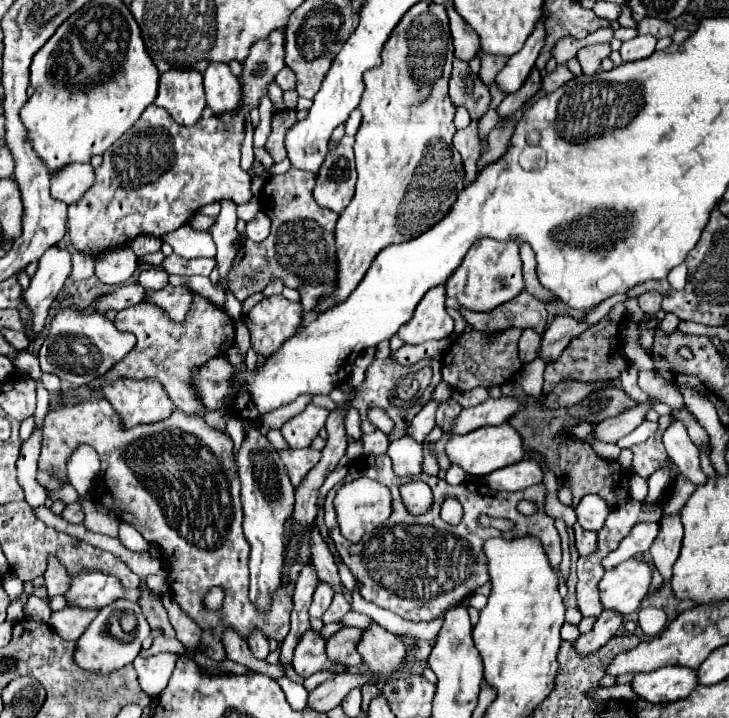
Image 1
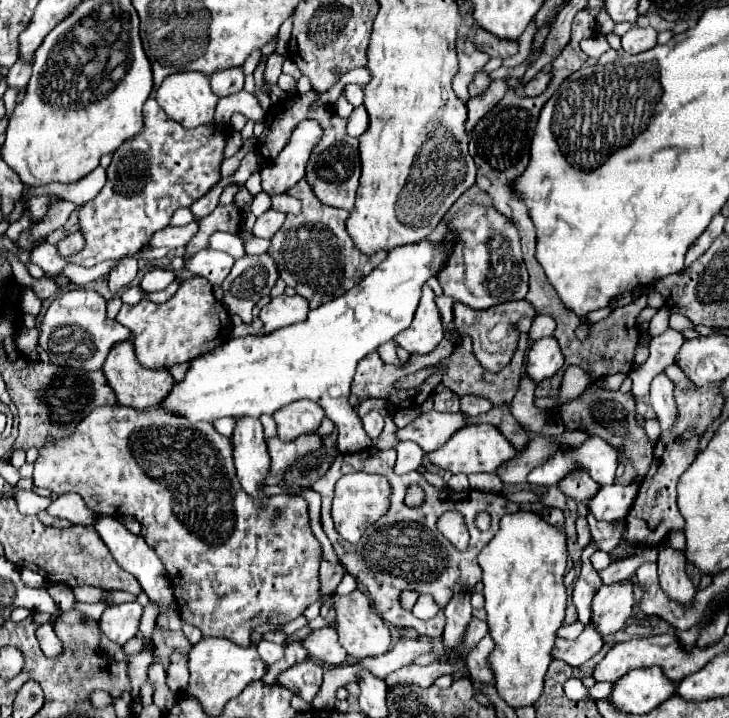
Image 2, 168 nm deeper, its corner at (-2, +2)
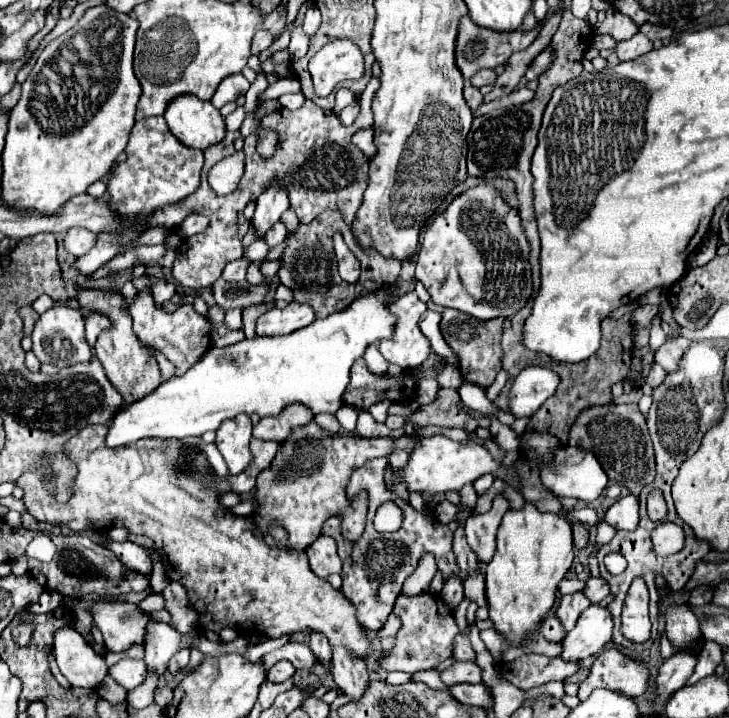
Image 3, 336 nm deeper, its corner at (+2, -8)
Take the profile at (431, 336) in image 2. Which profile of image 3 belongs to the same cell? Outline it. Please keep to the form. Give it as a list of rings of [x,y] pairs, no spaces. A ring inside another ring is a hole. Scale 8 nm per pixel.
[[[408,292],[402,294],[390,308],[398,316],[398,324],[394,336],[380,342],[380,352],[390,364],[398,364],[404,370],[416,368],[432,352],[428,338],[418,328],[418,320],[426,310],[426,304],[416,292]]]

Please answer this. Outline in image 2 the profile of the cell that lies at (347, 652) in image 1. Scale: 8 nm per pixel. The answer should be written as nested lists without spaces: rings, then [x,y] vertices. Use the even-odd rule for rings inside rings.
[[[334,628],[314,630],[302,640],[302,646],[308,650],[310,658],[318,662],[322,660],[326,664],[342,664],[348,658],[346,650],[342,650],[338,642],[338,634],[334,634]]]

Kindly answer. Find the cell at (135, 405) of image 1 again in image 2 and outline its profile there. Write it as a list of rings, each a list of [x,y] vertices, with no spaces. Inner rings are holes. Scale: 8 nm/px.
[[[132,340],[118,342],[118,344],[110,350],[110,354],[108,354],[102,370],[104,370],[104,374],[106,374],[106,378],[108,378],[110,386],[112,386],[112,390],[114,390],[116,396],[118,396],[118,404],[126,404],[126,406],[144,410],[144,408],[156,406],[158,402],[162,402],[162,398],[166,398],[166,394],[170,392],[170,386],[174,384],[174,378],[172,378],[170,372],[164,370],[164,368],[146,368],[146,366],[142,366],[142,364],[136,362],[136,360],[138,360],[138,358],[136,358],[136,354],[134,354],[134,344],[132,344]]]

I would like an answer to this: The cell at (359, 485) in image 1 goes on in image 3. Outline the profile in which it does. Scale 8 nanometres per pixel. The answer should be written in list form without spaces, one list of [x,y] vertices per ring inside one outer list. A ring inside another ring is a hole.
[[[310,422],[308,426],[294,430],[288,436],[288,440],[282,444],[270,470],[264,470],[256,482],[256,502],[260,504],[260,508],[254,512],[254,520],[260,526],[260,530],[264,532],[266,544],[270,544],[270,546],[274,544],[274,540],[268,536],[266,528],[268,528],[268,524],[272,524],[276,520],[280,526],[284,526],[288,530],[288,546],[292,550],[304,550],[318,538],[324,520],[332,516],[340,516],[343,536],[350,542],[357,541],[365,529],[368,497],[366,492],[360,493],[352,501],[346,496],[344,486],[346,486],[352,470],[356,466],[362,466],[366,460],[372,460],[378,456],[390,456],[390,452],[394,452],[398,448],[412,452],[414,444],[418,444],[418,440],[420,440],[420,436],[406,436],[406,434],[396,438],[396,440],[392,440],[392,438],[366,440],[366,438],[360,438],[356,434],[328,434],[328,432],[320,430],[316,426],[316,422]]]

